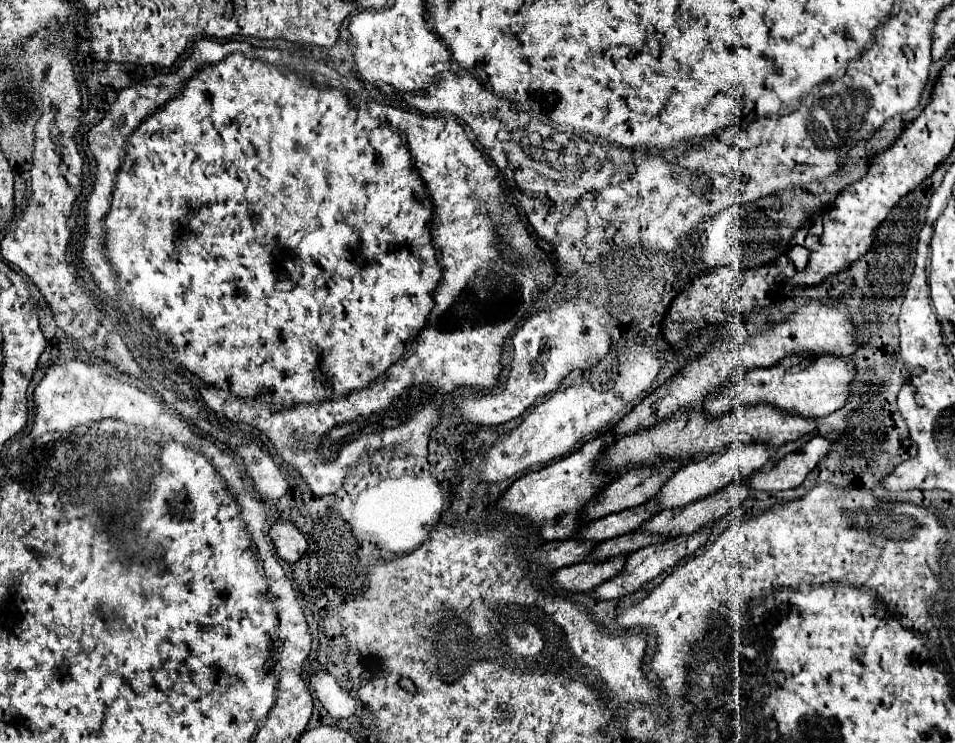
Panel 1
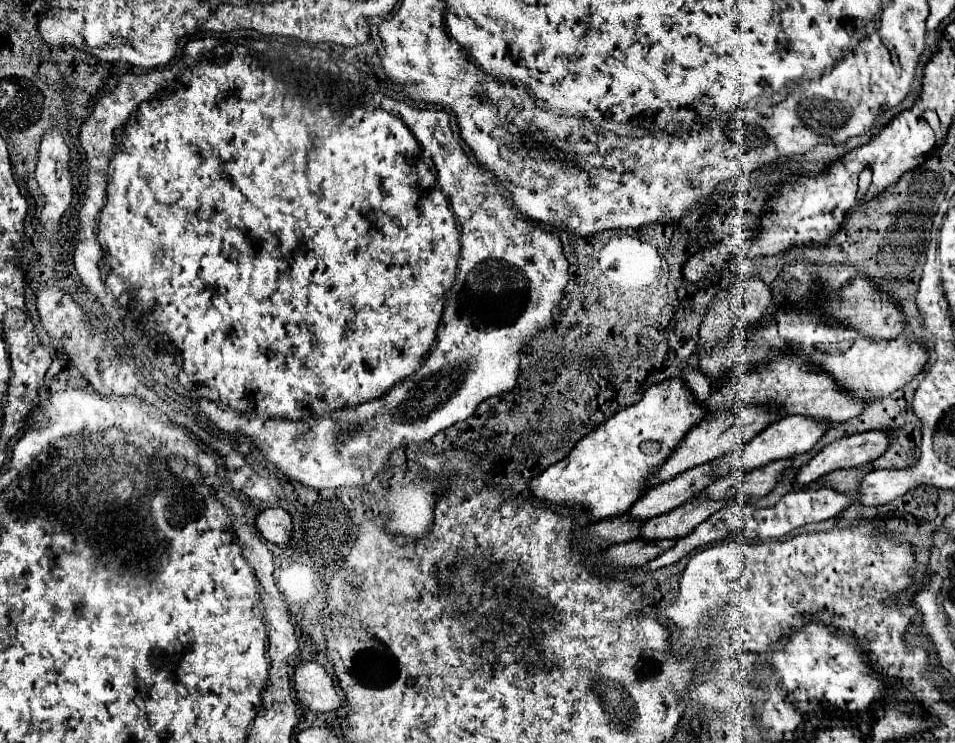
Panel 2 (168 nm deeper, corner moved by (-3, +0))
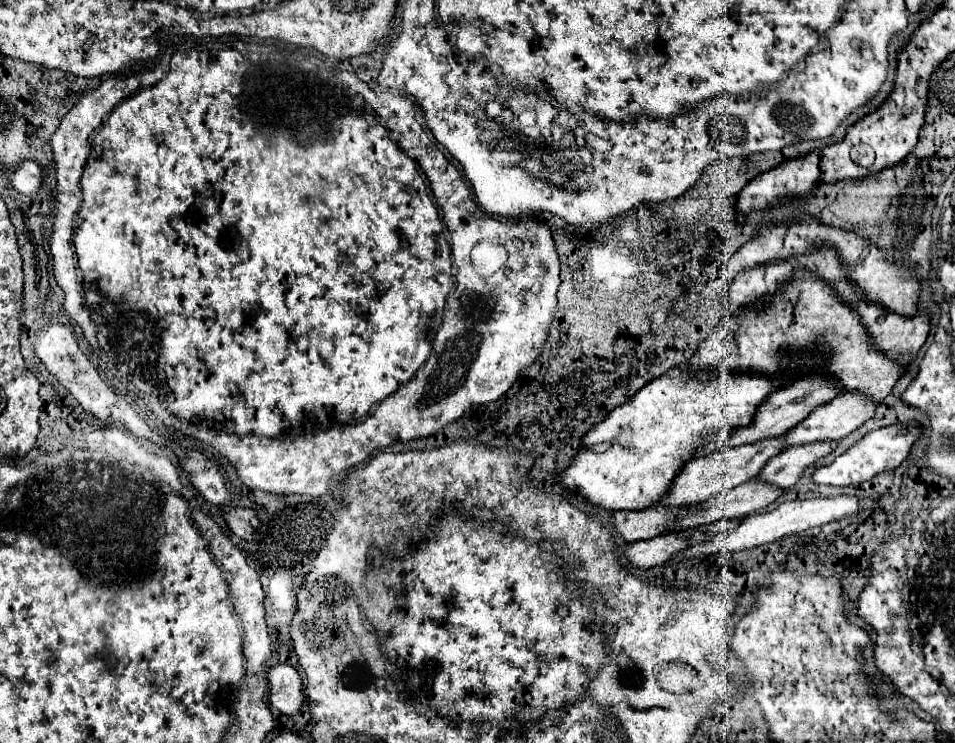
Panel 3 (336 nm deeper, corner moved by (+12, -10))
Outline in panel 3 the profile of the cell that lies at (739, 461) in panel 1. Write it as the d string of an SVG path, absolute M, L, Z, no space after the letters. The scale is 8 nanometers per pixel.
M857 393L839 395L837 399L833 399L833 403L825 403L825 407L817 407L817 411L809 415L809 419L803 419L801 423L797 423L797 427L789 429L783 435L785 447L799 447L805 443L819 443L819 441L839 441L847 437L851 431L855 431L857 427L861 427L867 419L871 419L873 413L875 407L871 399L865 399L865 395L857 395Z

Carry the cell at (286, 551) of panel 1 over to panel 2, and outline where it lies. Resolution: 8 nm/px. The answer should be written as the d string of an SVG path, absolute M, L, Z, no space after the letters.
M274 507L274 509L264 509L256 515L256 529L272 543L284 545L288 537L288 523L292 523L288 511Z

